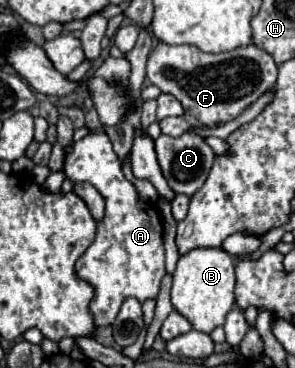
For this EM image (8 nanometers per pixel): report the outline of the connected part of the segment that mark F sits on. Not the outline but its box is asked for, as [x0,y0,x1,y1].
[147,43,277,127]

